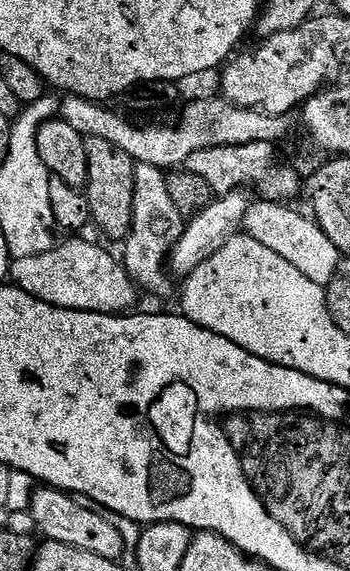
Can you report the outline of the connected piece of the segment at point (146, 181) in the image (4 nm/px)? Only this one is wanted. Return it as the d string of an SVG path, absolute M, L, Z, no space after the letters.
M136 164L135 190L131 192L131 229L121 245L121 264L136 286L143 288L144 285L149 292L156 293L159 297L170 291L172 278L165 272L165 266L171 250L184 231L184 226L184 217L169 199L164 170L152 165Z

